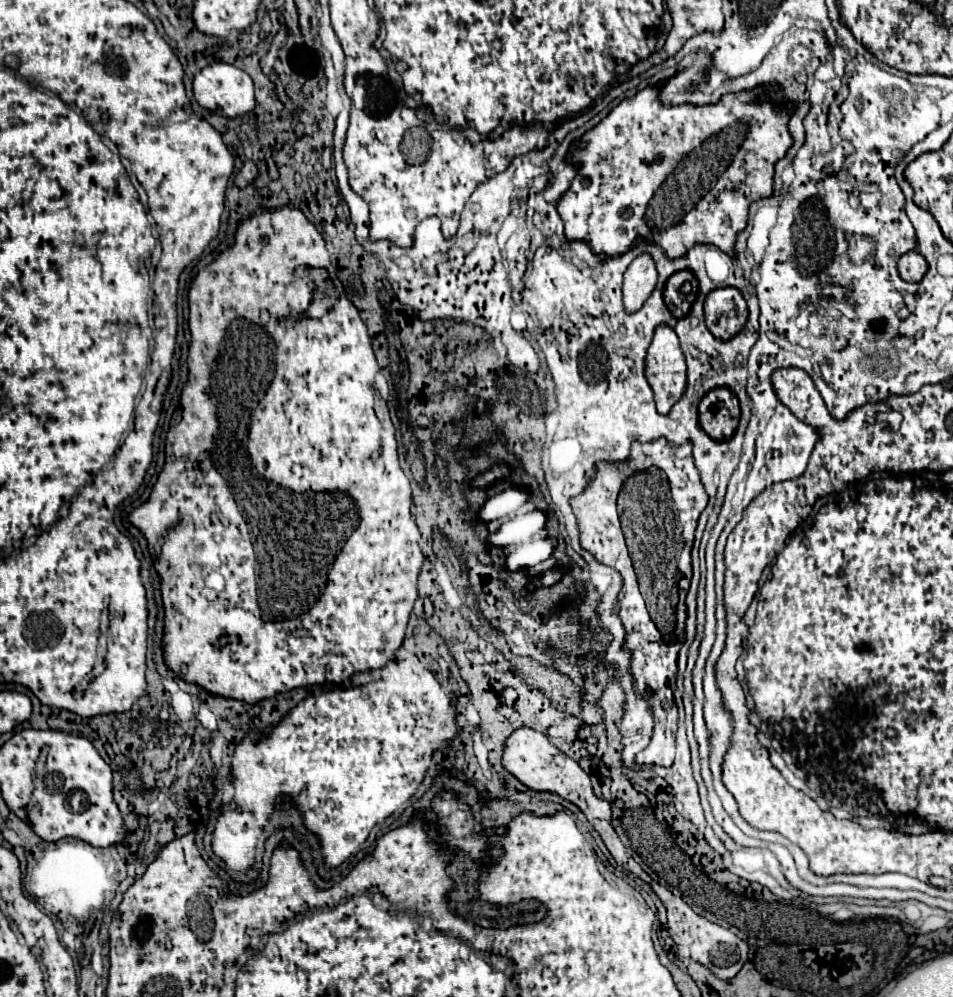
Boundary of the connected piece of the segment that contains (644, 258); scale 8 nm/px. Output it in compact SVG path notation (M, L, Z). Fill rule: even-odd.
M648 254L638 256L624 272L624 310L628 314L640 310L656 288L656 266Z

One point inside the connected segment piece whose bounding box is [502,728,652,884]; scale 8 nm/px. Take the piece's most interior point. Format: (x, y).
(530, 756)

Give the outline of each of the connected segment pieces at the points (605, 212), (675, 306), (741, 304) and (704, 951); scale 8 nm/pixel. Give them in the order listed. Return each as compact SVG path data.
M660 82L658 84L650 84L644 90L640 90L634 98L626 98L622 100L598 126L594 126L586 136L586 148L576 152L576 154L568 154L566 162L576 166L576 178L572 180L570 188L564 192L564 196L556 202L558 214L564 222L564 234L568 242L584 242L590 246L590 250L594 254L604 254L606 258L616 258L626 254L628 250L632 250L636 246L638 240L644 242L652 242L658 244L668 260L674 258L682 258L684 254L688 254L690 248L694 248L696 244L714 244L718 246L722 252L726 252L728 256L736 256L734 246L736 246L736 236L738 232L742 232L748 224L748 210L750 204L762 198L770 198L774 194L774 166L780 158L786 156L788 148L792 146L794 138L788 130L788 118L792 118L796 104L794 102L784 102L784 106L776 106L776 102L772 100L770 92L764 86L756 86L752 90L740 90L736 94L724 94L716 104L704 104L704 106L696 106L696 104L676 104L676 106L666 106L660 102Z
M682 270L676 272L674 276L668 278L666 286L664 286L664 302L670 310L670 314L674 318L684 318L698 294L698 280L694 278L694 274L690 270Z
M736 288L712 290L704 302L706 326L718 340L734 338L748 320L746 300Z
M660 888L660 890L656 890L656 894L668 910L668 928L672 932L674 942L678 946L686 946L690 950L692 960L706 966L716 978L720 978L720 980L734 978L740 972L740 968L744 966L744 962L748 960L748 944L744 940L740 940L736 934L732 934L730 930L698 916L682 898L674 896L668 888Z

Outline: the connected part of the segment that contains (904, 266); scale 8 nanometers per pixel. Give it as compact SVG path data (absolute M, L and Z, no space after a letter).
M910 250L906 252L904 256L900 256L898 260L898 272L900 272L900 278L906 280L906 282L920 282L924 278L928 270L928 264L924 260L924 256L916 250Z

